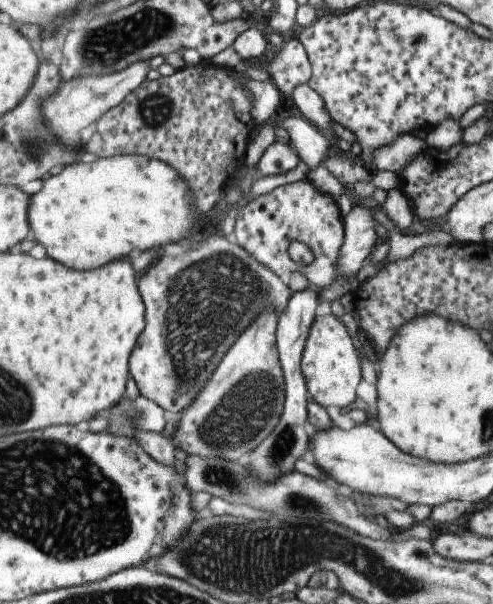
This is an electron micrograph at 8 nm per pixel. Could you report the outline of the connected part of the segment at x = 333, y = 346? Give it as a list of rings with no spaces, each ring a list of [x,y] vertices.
[[[332,314],[315,316],[303,345],[300,362],[311,401],[323,408],[333,405],[338,409],[354,401],[355,389],[362,376],[361,349],[355,340],[346,332],[340,319]]]

